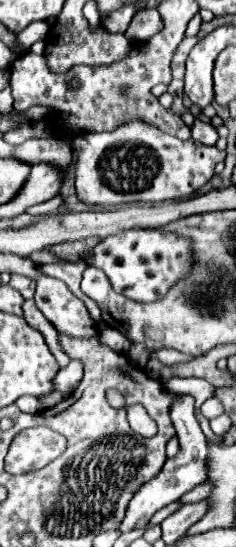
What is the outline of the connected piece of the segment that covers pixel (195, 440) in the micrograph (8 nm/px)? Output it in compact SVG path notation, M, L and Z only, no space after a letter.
M174 395L176 397L176 405L172 405L172 423L174 423L174 429L176 429L176 435L180 439L180 451L168 459L164 463L164 469L148 483L144 483L132 497L128 509L126 509L126 517L120 525L120 531L130 531L130 529L136 529L136 527L144 527L150 517L170 505L172 501L180 499L184 493L188 493L190 489L194 489L196 485L200 485L204 479L206 479L206 469L204 469L204 459L206 459L206 437L198 425L198 419L196 419L196 409L194 409L194 397L192 395Z

